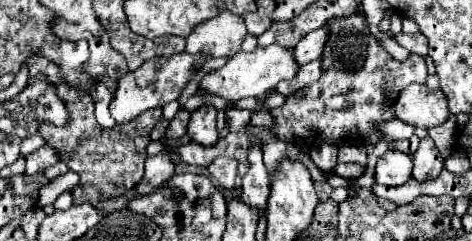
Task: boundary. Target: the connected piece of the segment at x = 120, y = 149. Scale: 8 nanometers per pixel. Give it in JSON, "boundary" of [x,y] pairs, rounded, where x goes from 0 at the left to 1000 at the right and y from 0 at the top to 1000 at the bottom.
{"boundary":[[[64,232],[59,249],[59,324],[72,315],[102,315],[102,332],[114,349],[119,390],[136,415],[140,456],[148,473],[148,506],[140,523],[110,523],[110,515],[85,515],[85,564],[97,581],[106,614],[114,614],[127,656],[144,680],[148,705],[157,705],[169,730],[165,772],[153,788],[157,846],[208,846],[212,830],[254,813],[284,780],[301,730],[305,730],[305,664],[309,664],[309,614],[318,598],[318,548],[326,515],[339,498],[343,456],[318,456],[305,465],[297,490],[284,490],[284,506],[246,515],[242,531],[216,531],[199,490],[199,423],[186,390],[165,390],[174,373],[153,373],[127,315],[123,290],[114,290],[114,266],[89,249],[89,232]]]}

